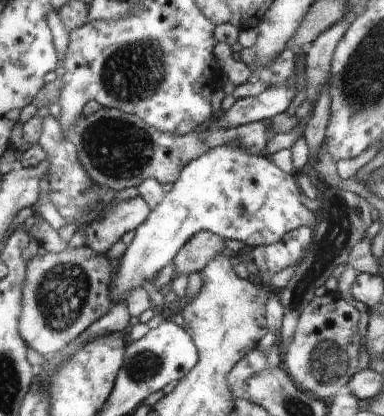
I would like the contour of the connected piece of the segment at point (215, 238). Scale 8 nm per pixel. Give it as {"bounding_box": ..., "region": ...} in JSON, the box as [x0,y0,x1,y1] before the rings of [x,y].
{"bounding_box":[174,231,226,276],"region":[[[200,231],[193,235],[174,257],[177,276],[182,273],[189,275],[201,272],[208,265],[208,261],[226,250],[225,241],[226,239],[210,231]]]}

